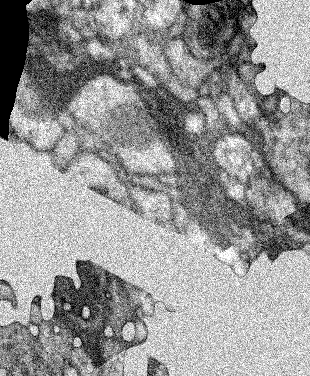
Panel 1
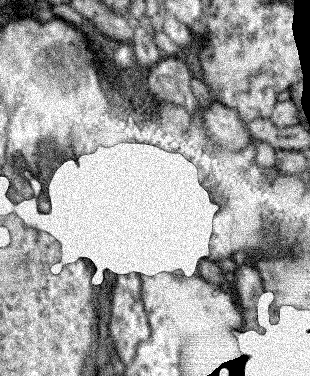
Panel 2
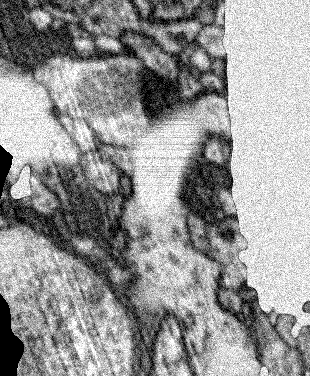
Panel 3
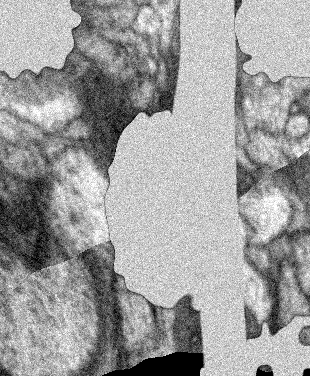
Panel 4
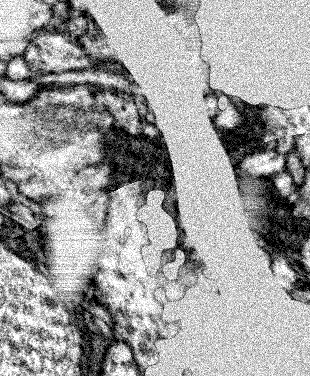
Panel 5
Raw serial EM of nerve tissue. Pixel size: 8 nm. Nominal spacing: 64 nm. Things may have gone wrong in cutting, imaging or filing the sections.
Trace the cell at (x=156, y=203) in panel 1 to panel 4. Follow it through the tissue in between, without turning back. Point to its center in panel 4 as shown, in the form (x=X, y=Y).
(x=15, y=159)

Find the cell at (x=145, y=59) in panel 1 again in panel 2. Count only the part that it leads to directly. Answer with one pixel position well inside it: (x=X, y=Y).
(x=118, y=29)

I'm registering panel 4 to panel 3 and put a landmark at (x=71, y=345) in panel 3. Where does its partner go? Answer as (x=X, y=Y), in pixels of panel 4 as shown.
(x=32, y=289)

